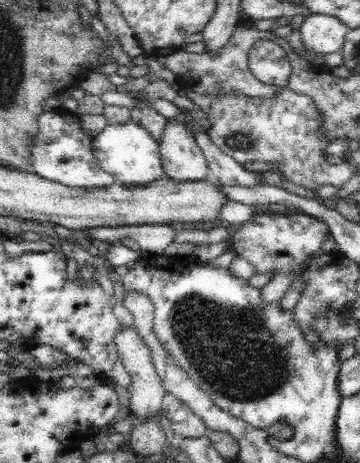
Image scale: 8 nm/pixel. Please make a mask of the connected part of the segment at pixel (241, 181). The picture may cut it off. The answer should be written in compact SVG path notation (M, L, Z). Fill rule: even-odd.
M193 132L196 145L207 160L210 174L222 186L254 189L254 187L272 187L263 178L264 172L254 172L238 164L232 157L222 154L207 133Z

